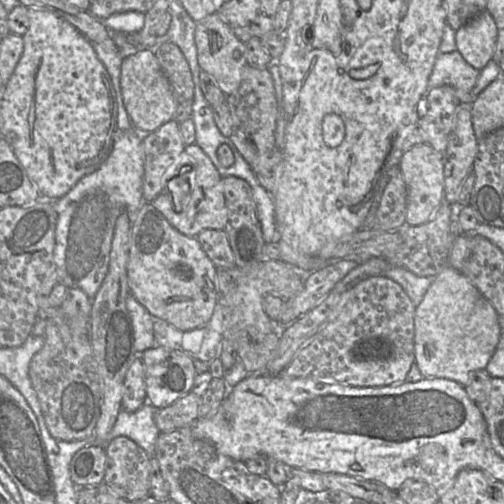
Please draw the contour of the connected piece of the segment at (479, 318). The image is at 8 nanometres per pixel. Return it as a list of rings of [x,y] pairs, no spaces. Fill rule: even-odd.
[[[447,265],[415,308],[415,363],[424,378],[446,378],[466,386],[471,372],[485,369],[503,333],[498,314],[462,272]]]

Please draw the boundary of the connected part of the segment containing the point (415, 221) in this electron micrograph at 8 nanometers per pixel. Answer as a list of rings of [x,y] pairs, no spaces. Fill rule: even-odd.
[[[428,143],[413,146],[400,158],[400,169],[407,186],[406,223],[418,226],[428,222],[444,202],[444,154]]]

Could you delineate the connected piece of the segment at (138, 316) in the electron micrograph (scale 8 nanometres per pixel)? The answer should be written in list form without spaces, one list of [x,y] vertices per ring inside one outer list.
[[[132,295],[126,299],[131,318],[135,350],[140,355],[155,346],[152,315]]]

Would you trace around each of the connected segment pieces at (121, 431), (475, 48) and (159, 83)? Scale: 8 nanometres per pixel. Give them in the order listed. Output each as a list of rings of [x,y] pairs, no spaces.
[[[146,402],[135,412],[122,409],[116,422],[107,435],[107,442],[125,436],[140,446],[152,459],[155,457],[155,445],[160,430],[155,423],[157,408]]]
[[[484,10],[456,32],[457,51],[469,65],[481,71],[493,59],[497,37],[495,20]]]
[[[142,50],[123,57],[120,87],[124,106],[136,131],[149,134],[172,120],[178,102],[153,50]]]

